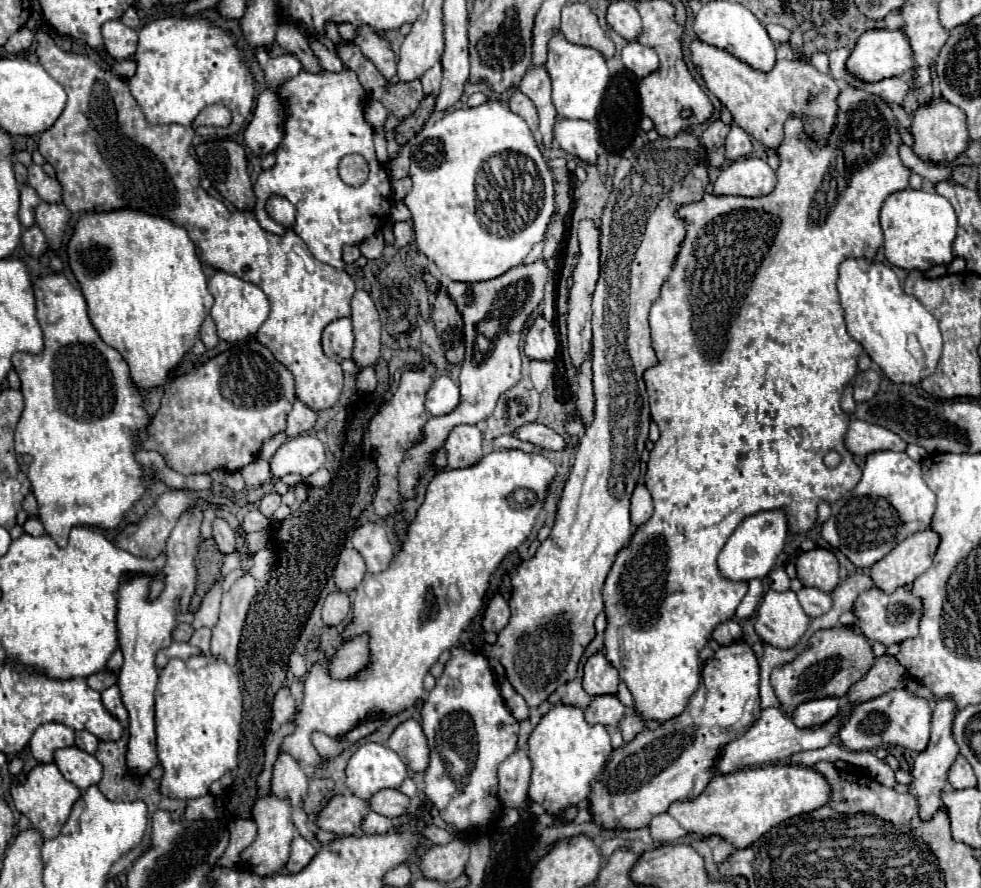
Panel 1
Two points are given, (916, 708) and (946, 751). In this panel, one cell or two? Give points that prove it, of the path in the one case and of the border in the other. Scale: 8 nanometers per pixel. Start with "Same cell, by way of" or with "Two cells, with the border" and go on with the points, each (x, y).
Two cells, with the border (915, 754), (924, 752), (924, 750), (926, 750), (926, 748), (928, 747), (928, 744), (930, 743), (932, 713)

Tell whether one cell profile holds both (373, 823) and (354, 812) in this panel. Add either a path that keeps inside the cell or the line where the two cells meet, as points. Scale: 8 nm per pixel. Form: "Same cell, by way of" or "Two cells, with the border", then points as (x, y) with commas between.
Two cells, with the border (361, 833), (362, 820), (369, 811)

